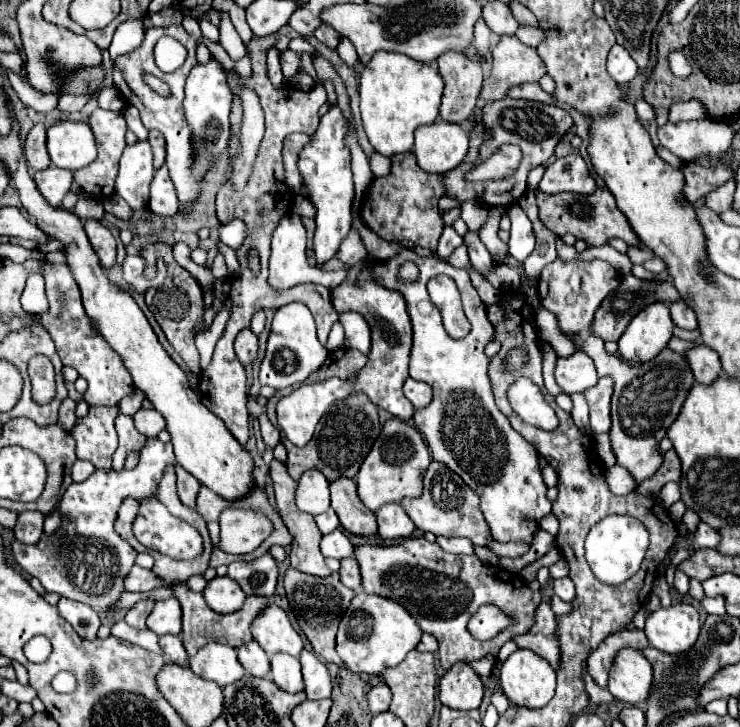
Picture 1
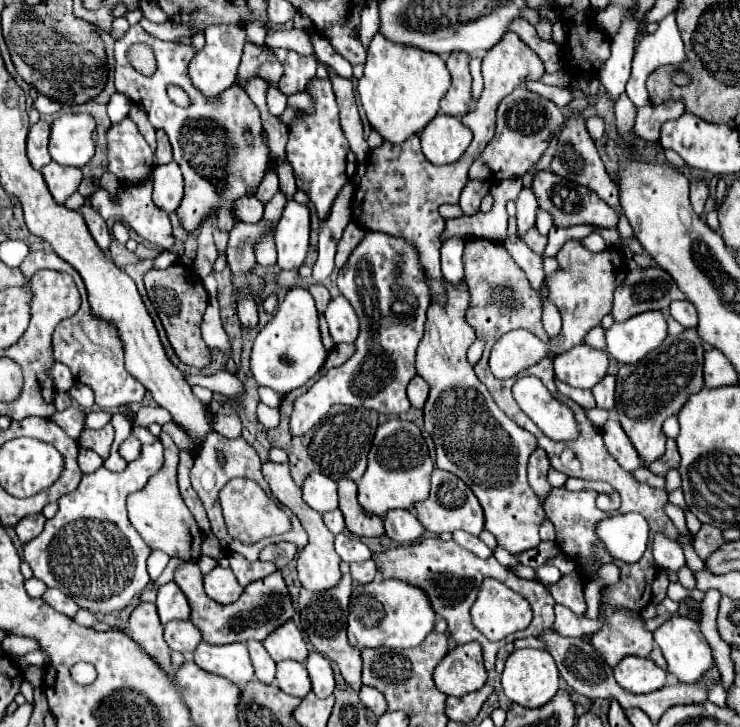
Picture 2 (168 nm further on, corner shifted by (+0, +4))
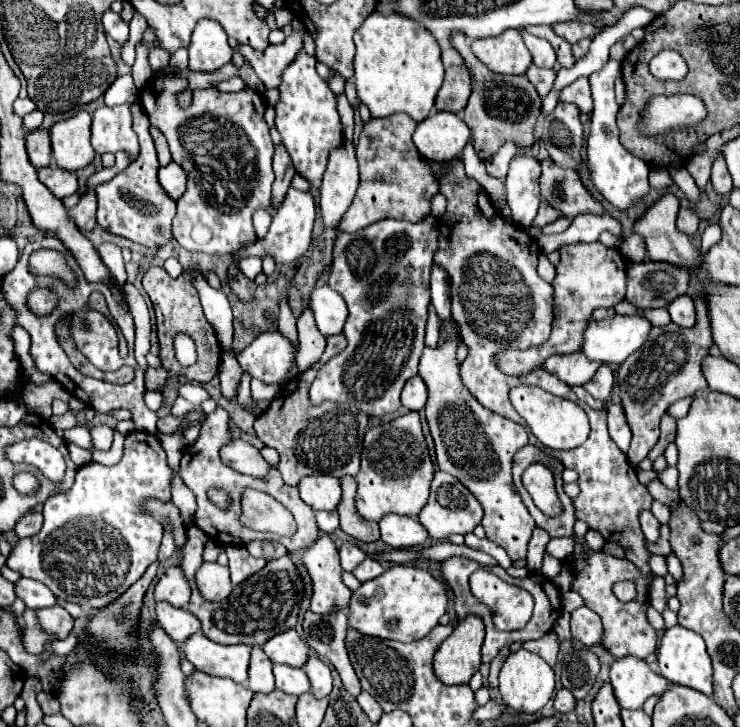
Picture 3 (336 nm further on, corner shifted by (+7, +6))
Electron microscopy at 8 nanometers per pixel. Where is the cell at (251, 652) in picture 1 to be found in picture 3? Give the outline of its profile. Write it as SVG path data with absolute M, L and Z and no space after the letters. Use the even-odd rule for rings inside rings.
M252 646L250 656L250 670L248 670L248 686L252 692L272 692L274 690L274 676L272 676L272 660L264 654L260 646Z

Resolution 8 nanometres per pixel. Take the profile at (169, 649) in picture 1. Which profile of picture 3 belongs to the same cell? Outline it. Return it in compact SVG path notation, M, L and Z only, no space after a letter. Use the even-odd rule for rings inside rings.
M160 602L156 604L156 614L158 614L160 626L166 630L166 634L176 644L186 642L192 634L200 632L200 620L194 614L190 614L188 610L174 608L166 602Z

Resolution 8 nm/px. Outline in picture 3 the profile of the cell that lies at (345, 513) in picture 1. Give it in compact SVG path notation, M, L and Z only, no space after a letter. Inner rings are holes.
M344 476L340 482L342 482L342 498L340 498L340 506L336 508L340 514L340 528L348 536L352 536L360 542L376 542L380 538L378 522L368 522L364 518L360 518L360 514L356 512L356 506L354 506L356 478Z

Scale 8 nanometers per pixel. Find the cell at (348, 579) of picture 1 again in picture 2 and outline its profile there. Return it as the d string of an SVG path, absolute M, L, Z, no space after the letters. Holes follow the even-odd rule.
M367 560L359 564L351 564L351 576L359 580L361 584L365 584L365 582L373 582L375 578L379 578L379 570L373 560Z

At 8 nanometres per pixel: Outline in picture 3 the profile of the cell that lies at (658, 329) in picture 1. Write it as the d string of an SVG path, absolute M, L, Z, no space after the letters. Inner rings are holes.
M610 316L604 320L590 320L584 332L582 352L602 364L622 364L646 340L652 324L642 316Z

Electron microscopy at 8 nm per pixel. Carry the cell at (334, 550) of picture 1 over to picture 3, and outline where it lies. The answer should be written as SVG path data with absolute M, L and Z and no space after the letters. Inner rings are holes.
M342 542L342 546L340 546L340 562L342 562L342 568L346 572L352 572L364 558L366 558L366 554L354 542Z

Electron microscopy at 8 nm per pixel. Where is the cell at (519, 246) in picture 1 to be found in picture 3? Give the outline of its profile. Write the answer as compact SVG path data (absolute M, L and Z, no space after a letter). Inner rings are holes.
M516 156L506 176L506 202L520 228L528 228L540 206L540 162L530 156Z

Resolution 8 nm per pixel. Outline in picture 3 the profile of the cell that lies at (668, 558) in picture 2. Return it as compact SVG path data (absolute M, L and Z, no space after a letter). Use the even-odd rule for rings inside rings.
M642 512L640 514L640 524L642 524L642 532L646 536L646 542L654 544L660 538L660 522L654 518L652 512Z

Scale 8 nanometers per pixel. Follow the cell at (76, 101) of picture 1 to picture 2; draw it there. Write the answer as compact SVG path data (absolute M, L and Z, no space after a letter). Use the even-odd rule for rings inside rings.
M39 94L39 96L35 98L35 108L37 108L39 114L55 114L55 112L59 112L61 104L57 104L57 102L53 102L51 98Z

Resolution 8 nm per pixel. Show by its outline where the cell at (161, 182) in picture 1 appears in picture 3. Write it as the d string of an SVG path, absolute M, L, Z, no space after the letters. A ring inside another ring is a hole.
M176 162L158 170L158 182L172 200L178 200L186 190L186 174Z

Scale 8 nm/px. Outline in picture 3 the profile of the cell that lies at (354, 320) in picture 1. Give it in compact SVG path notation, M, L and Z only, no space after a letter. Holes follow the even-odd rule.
M316 286L310 294L316 324L324 336L340 334L348 318L344 298L328 286Z

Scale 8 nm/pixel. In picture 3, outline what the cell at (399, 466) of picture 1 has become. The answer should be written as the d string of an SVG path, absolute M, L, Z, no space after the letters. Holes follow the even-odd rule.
M408 412L404 416L398 416L392 422L370 428L364 436L362 466L356 476L358 480L356 508L362 518L374 522L378 522L384 514L390 512L414 518L428 502L432 476L434 476L434 466L428 456L418 412Z

